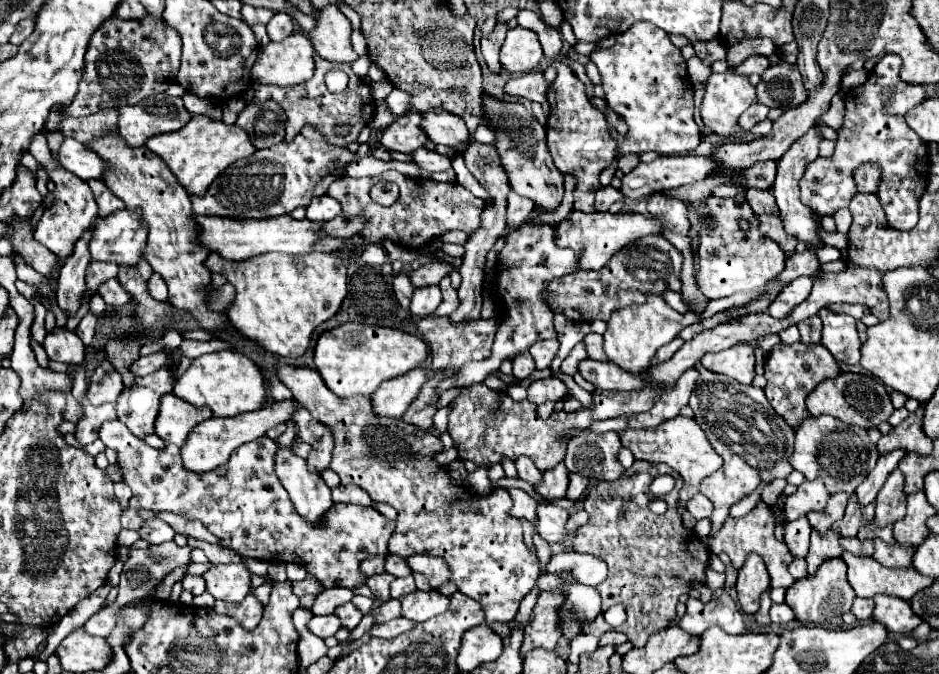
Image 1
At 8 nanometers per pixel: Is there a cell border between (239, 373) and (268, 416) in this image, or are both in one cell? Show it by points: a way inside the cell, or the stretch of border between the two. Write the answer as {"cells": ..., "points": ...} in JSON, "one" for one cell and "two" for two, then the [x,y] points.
{"cells":"two","points":[[214,416],[235,418],[235,415],[258,411],[270,401]]}

